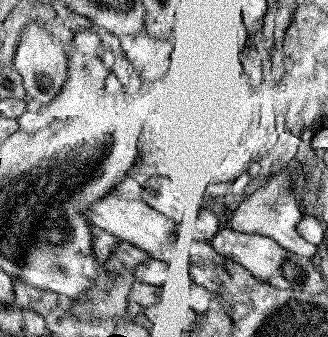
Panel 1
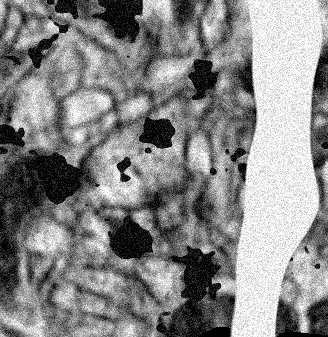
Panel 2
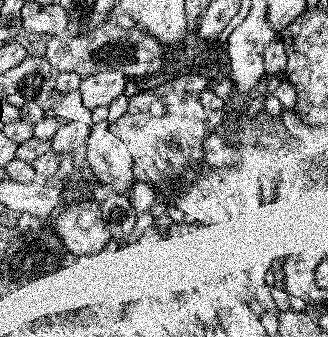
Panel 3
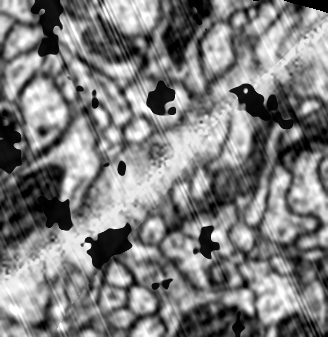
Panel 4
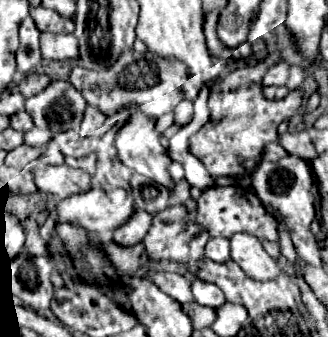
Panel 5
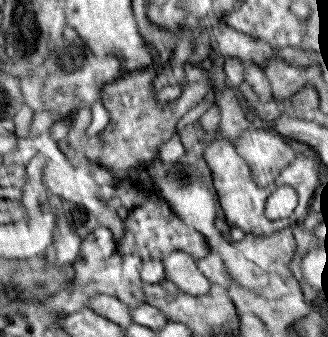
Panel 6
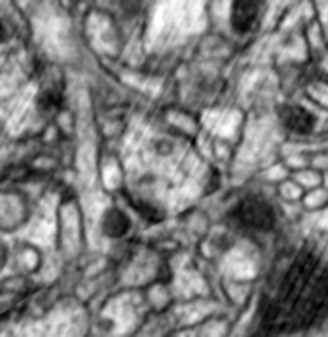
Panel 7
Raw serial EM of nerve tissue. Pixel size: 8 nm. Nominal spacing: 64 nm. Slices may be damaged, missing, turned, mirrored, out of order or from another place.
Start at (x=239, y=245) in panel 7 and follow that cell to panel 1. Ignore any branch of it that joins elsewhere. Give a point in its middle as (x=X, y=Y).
(x=133, y=221)

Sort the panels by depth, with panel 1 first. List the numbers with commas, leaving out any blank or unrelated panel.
1, 4, 2, 7, 3, 5, 6

